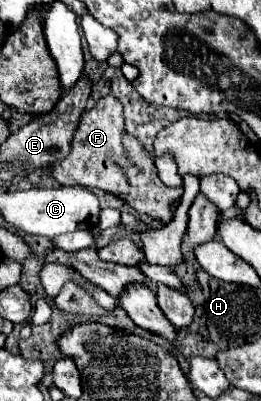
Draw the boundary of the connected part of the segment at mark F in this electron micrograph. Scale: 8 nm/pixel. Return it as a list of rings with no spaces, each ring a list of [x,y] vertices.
[[[107,95],[101,97],[91,111],[85,111],[79,119],[77,131],[73,135],[71,151],[65,159],[53,165],[53,177],[61,185],[81,185],[89,189],[103,189],[125,203],[129,203],[137,213],[147,213],[161,223],[173,219],[171,203],[181,197],[181,189],[167,187],[159,175],[155,163],[147,157],[141,143],[127,135],[123,129],[123,107],[121,103]]]

